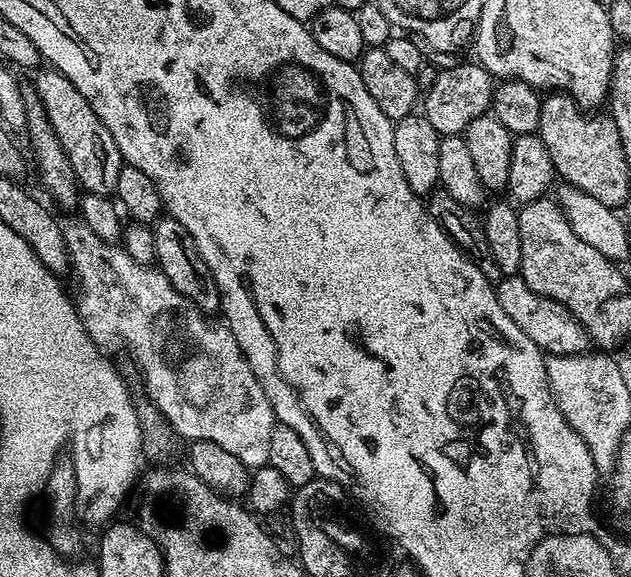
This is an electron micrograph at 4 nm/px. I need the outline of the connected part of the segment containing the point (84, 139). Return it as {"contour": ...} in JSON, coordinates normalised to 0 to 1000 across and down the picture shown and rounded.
{"contour":[[[70,116],[55,128],[54,146],[60,172],[67,172],[67,185],[73,185],[73,199],[79,206],[79,220],[86,220],[86,234],[92,234],[92,248],[98,248],[98,262],[105,262],[105,276],[111,276],[111,289],[117,289],[117,303],[127,315],[135,336],[176,343],[187,324],[187,303],[198,286],[190,270],[187,248],[181,248],[181,234],[168,227],[162,206],[143,185],[136,165],[105,137],[92,121]]]}

